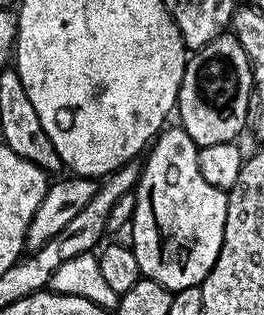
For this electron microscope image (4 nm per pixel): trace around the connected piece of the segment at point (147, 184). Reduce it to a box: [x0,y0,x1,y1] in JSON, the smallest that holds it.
[131,126,228,291]

